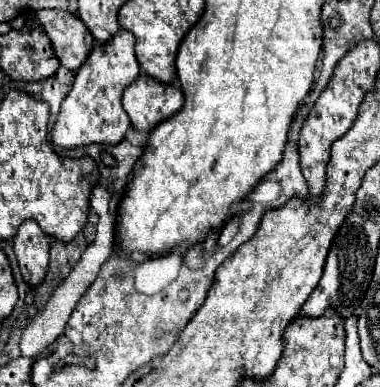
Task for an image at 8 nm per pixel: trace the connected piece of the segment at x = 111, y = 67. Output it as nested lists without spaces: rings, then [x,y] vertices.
[[[127,30],[117,32],[107,44],[93,46],[91,54],[75,74],[71,92],[61,104],[61,112],[51,132],[53,144],[61,148],[79,148],[87,144],[119,144],[125,138],[131,122],[121,106],[121,94],[139,76],[133,46],[135,38]]]

